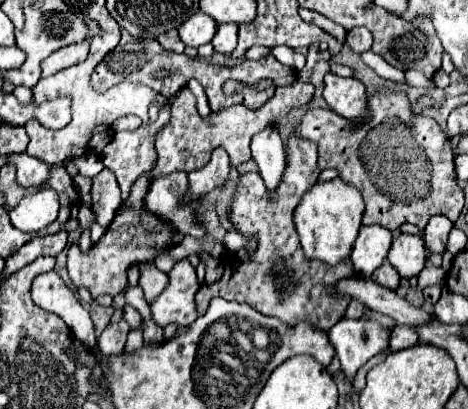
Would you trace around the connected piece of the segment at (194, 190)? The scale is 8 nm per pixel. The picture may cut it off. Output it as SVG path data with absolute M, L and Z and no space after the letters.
M214 149L210 161L192 173L188 173L188 195L180 199L180 205L188 205L192 199L198 199L200 195L210 193L212 189L220 187L228 177L230 161L224 149Z

